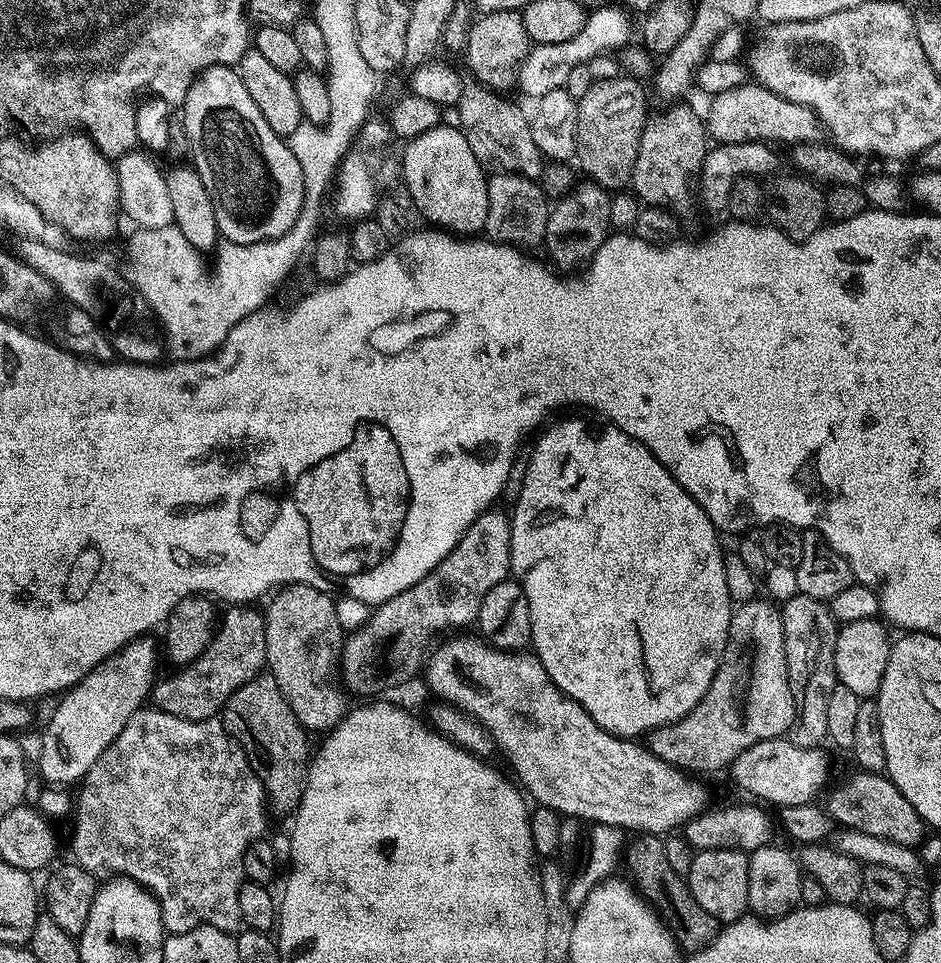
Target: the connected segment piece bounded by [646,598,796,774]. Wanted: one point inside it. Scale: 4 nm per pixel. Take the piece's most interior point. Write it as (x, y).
(750, 699)

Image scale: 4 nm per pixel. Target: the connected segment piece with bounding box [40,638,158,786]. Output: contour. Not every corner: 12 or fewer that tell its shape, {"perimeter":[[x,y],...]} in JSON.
{"perimeter":[[131,640],[59,697],[40,776],[72,786],[122,734],[158,679]]}

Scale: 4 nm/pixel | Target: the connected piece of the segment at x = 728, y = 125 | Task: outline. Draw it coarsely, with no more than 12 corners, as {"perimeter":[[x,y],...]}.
{"perimeter":[[757,82],[715,93],[713,141],[815,144],[813,108]]}

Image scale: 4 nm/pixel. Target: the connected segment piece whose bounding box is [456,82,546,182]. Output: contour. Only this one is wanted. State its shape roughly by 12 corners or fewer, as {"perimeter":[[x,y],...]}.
{"perimeter":[[463,88],[458,126],[480,164],[533,182],[546,160],[527,113]]}

